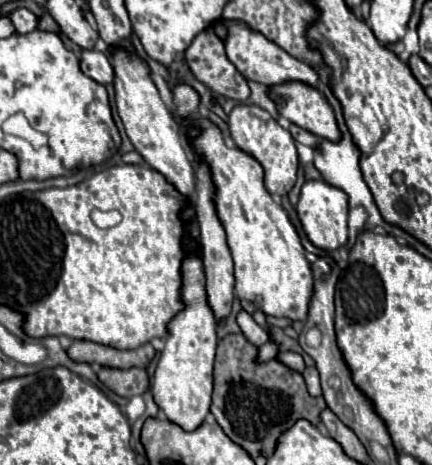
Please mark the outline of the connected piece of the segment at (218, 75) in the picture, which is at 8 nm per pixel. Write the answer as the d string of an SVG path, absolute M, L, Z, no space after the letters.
M212 29L202 31L184 53L188 67L194 77L204 83L210 91L244 103L250 97L250 87L246 77L228 61L224 53L224 43L216 37Z

